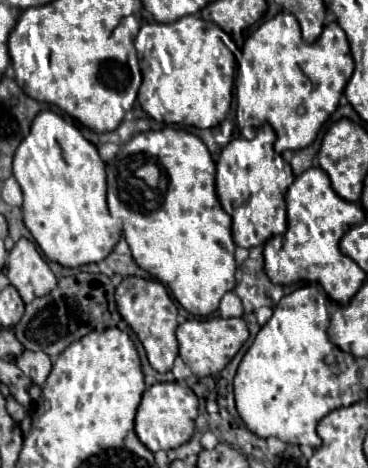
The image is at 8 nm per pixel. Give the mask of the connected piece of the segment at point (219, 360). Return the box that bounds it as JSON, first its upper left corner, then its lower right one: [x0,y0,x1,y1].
[176,318,248,376]

